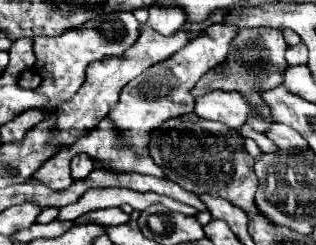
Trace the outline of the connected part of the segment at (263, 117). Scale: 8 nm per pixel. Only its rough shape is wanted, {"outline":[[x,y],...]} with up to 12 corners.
{"outline":[[240,28],[222,70],[194,96],[242,92],[254,106],[246,124],[264,134],[276,120],[260,90],[282,86],[282,30]]}

